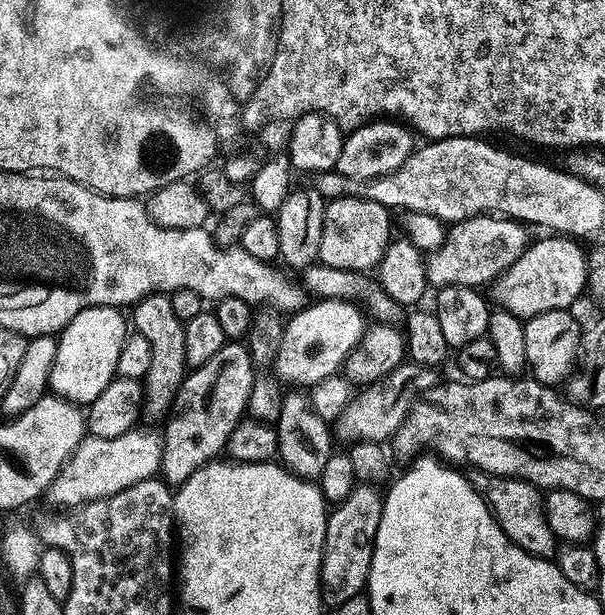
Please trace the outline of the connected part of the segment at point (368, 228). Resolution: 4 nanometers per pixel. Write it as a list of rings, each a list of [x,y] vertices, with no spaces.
[[[346,193],[340,198],[330,198],[324,204],[321,216],[322,240],[319,241],[317,258],[327,266],[335,269],[343,269],[362,273],[376,268],[385,255],[385,246],[389,243],[391,232],[389,232],[390,208],[379,205],[379,201],[371,201],[360,194]]]

